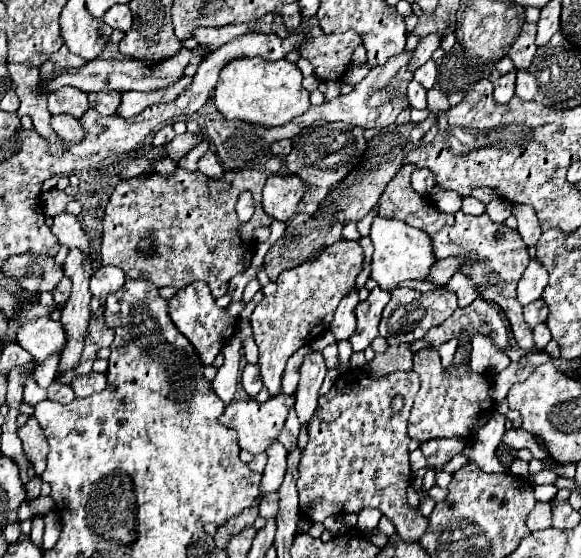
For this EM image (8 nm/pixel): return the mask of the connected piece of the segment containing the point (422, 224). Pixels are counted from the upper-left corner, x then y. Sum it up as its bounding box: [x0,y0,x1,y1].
[377,164,535,352]

